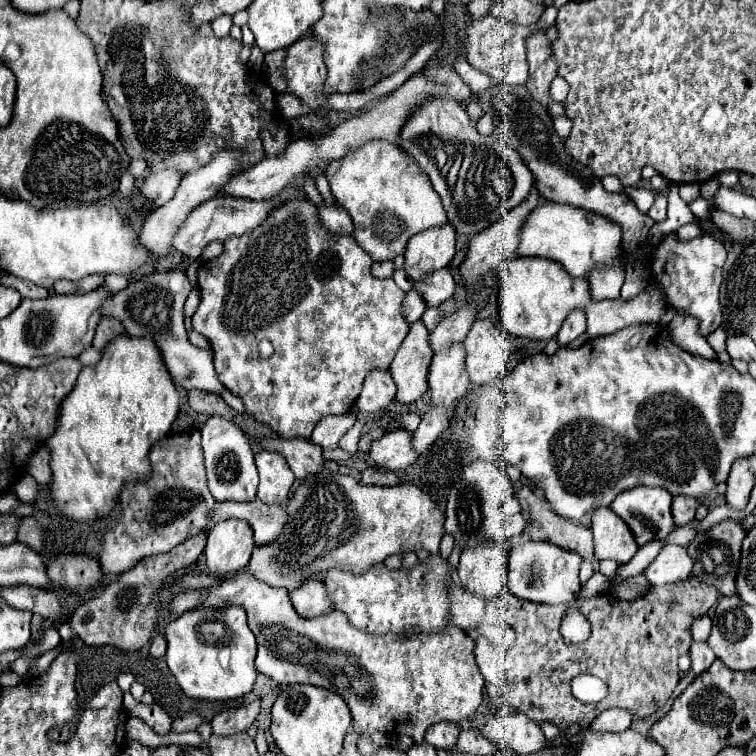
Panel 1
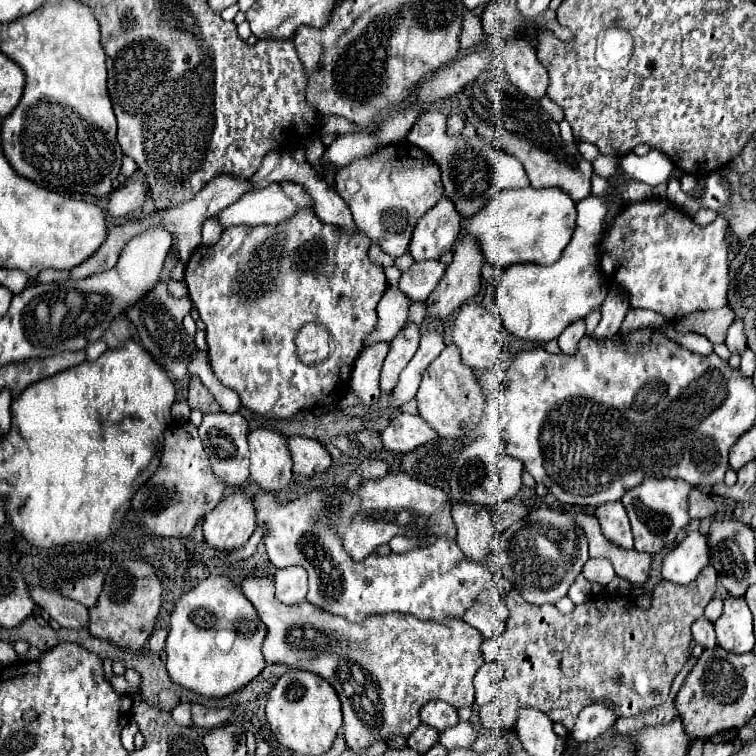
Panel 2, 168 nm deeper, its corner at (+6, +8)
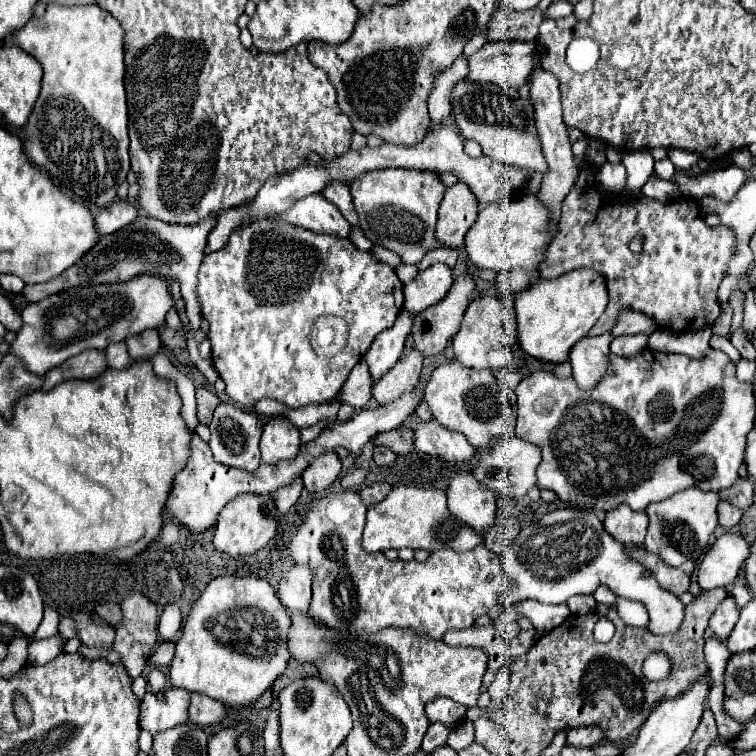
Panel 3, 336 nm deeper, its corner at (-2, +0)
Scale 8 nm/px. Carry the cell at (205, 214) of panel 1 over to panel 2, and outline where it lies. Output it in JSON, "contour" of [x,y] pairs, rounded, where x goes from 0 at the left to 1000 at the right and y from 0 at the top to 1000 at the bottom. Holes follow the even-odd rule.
{"contour":[[[366,241],[366,243],[356,243],[348,251],[332,251],[332,254],[321,257],[311,270],[306,270],[292,283],[287,283],[287,288],[292,291],[292,296],[298,302],[311,299],[311,296],[327,296],[327,299],[358,296],[358,299],[366,299],[366,296],[377,294],[380,288],[385,288],[396,275],[411,275],[411,262],[406,259],[406,254],[401,254],[396,249],[396,243]]]}

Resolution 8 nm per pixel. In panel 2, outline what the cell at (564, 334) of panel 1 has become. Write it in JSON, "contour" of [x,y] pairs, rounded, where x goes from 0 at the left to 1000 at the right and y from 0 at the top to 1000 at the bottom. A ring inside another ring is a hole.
{"contour":[[[771,423],[758,426],[758,429],[739,444],[739,460],[742,460],[742,466],[758,471],[758,468],[763,466],[766,450],[769,450],[771,444],[774,444],[774,426],[771,426]]]}

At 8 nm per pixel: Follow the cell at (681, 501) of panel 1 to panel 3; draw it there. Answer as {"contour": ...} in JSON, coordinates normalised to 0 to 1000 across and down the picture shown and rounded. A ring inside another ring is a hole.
{"contour":[[[951,664],[951,669],[948,669],[948,685],[951,685],[951,696],[956,696],[956,698],[972,698],[975,693],[978,693],[978,688],[980,688],[980,675],[978,672],[972,672],[972,669],[967,669],[967,667],[962,667],[962,664]]]}

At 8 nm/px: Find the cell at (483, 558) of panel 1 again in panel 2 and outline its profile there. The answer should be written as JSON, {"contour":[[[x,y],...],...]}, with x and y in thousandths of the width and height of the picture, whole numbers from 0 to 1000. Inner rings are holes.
{"contour":[[[597,664],[597,683],[599,693],[604,698],[604,720],[612,728],[615,735],[634,743],[649,730],[649,717],[655,712],[655,696],[647,683],[644,672],[634,672],[634,667],[612,667],[612,664]]]}

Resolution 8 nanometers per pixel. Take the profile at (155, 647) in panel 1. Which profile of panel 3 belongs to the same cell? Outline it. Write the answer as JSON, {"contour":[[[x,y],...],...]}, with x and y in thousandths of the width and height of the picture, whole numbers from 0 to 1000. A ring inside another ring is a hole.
{"contour":[[[213,849],[213,852],[208,854],[208,860],[205,860],[205,865],[202,865],[200,873],[202,873],[208,881],[224,881],[226,873],[229,873],[229,857],[231,857],[229,849]]]}

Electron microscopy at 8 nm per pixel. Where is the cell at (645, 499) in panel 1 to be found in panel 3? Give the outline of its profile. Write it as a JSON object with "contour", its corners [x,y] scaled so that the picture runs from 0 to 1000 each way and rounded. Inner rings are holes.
{"contour":[[[906,646],[903,651],[896,651],[877,664],[858,667],[853,672],[853,680],[858,685],[853,728],[872,733],[872,738],[885,749],[901,749],[911,738],[922,743],[935,728],[938,709],[948,696],[948,664],[951,656],[946,651],[930,651],[927,646]]]}

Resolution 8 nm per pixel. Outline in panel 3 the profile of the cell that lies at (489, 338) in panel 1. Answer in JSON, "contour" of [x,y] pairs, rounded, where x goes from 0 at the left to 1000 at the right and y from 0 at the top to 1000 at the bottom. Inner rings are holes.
{"contour":[[[649,392],[628,394],[615,410],[610,437],[599,444],[602,474],[618,487],[628,487],[628,489],[668,487],[679,476],[676,460],[681,455],[681,434],[684,434],[681,418],[657,394]]]}

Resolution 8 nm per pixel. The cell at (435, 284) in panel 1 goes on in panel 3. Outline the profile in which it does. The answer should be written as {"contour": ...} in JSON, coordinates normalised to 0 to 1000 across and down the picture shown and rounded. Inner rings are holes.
{"contour":[[[573,349],[565,357],[554,360],[533,381],[533,389],[536,389],[533,407],[546,415],[554,415],[567,405],[578,402],[581,397],[586,397],[586,392],[594,386],[597,378],[599,378],[597,354],[589,349]]]}

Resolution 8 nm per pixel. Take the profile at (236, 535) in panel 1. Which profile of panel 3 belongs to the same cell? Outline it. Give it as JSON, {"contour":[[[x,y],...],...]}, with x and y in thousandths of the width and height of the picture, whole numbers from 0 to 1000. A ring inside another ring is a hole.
{"contour":[[[321,653],[308,659],[298,667],[298,672],[290,677],[287,693],[284,693],[284,712],[282,720],[287,728],[313,738],[324,733],[335,733],[345,728],[366,701],[366,685],[364,685],[364,664],[361,656],[343,656],[343,653]]]}

